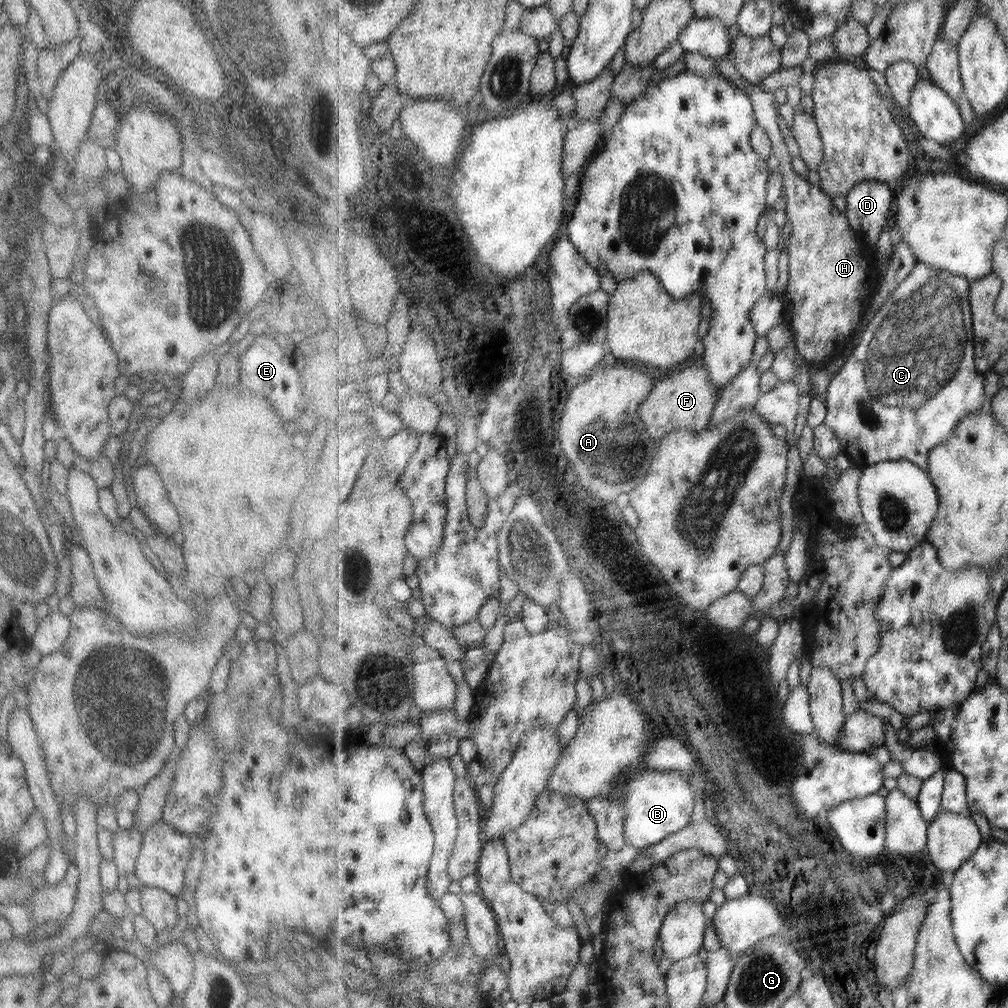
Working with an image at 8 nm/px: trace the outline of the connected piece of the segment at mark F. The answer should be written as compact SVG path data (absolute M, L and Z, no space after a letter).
M688 363L673 373L666 374L657 381L653 392L643 402L641 416L648 426L648 434L659 442L670 432L680 428L688 428L693 432L701 432L711 425L713 411L719 400L719 388L710 381L709 371L703 365L700 368Z

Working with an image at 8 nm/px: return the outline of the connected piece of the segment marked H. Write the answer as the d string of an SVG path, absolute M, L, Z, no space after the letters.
M753 86L746 92L754 104L754 115L771 138L774 155L777 158L777 171L781 175L782 193L786 197L785 216L790 222L789 244L787 244L789 256L788 283L785 296L781 298L786 305L787 322L795 333L796 346L811 362L825 362L821 356L839 356L846 354L845 350L852 344L853 332L865 315L872 302L872 297L877 293L879 284L879 268L876 266L874 252L867 241L863 240L858 232L850 225L850 221L844 212L837 210L835 204L821 187L813 185L809 180L803 180L799 174L795 174L791 166L791 152L787 150L787 144L783 140L781 128L779 128L779 111L773 93L767 92L761 86Z

